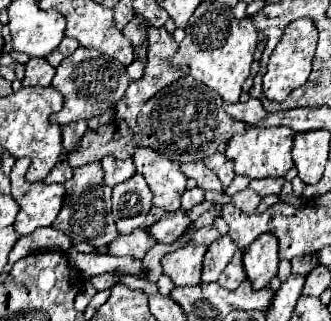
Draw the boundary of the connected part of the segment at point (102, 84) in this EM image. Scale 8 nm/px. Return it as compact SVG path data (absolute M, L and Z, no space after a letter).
M81 46L57 66L51 86L57 92L61 92L65 98L63 110L53 114L53 122L59 126L67 126L67 124L73 124L79 120L89 120L93 116L99 116L99 114L111 110L123 98L123 94L129 86L129 78L125 74L125 66L121 62L117 62L115 58L109 58L107 54Z

